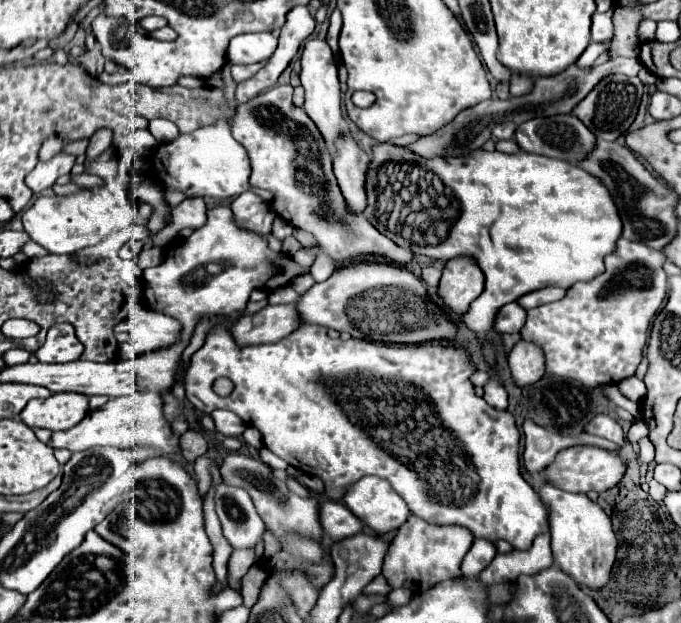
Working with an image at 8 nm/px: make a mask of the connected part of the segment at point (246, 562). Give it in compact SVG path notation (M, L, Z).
M236 550L228 560L228 586L240 592L240 580L246 576L250 566L254 564L254 550Z

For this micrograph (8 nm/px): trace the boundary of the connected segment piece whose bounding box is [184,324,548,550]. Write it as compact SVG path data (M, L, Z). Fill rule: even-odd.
M302 324L296 332L292 332L290 336L286 336L274 344L238 346L234 342L234 338L230 336L230 330L218 326L212 332L208 332L204 346L192 356L186 376L184 376L184 388L186 388L186 400L190 400L196 410L200 410L204 414L210 414L212 410L218 410L218 408L230 410L236 416L240 416L246 424L256 426L262 432L262 442L268 450L272 450L276 456L280 456L288 464L298 466L302 472L322 478L322 482L326 486L324 494L332 500L340 500L344 496L348 484L358 482L362 476L376 474L392 484L392 488L404 498L404 502L408 504L408 508L414 516L418 516L430 524L458 524L458 526L468 528L472 534L476 534L474 538L484 538L490 542L506 540L516 550L528 550L532 546L532 540L538 534L548 532L548 508L542 504L540 496L532 490L532 486L520 476L520 464L518 464L520 432L516 428L514 416L506 410L494 410L492 406L488 406L482 398L478 398L474 394L474 386L470 384L472 372L474 372L474 366L470 364L466 350L460 350L454 346L440 346L440 344L430 344L430 342L426 342L426 344L382 344L380 342L378 344L378 342L356 340L356 338L332 340L326 334L326 328L318 326L318 324ZM220 376L230 378L234 384L234 390L226 398L214 394L214 390L212 390L214 380Z

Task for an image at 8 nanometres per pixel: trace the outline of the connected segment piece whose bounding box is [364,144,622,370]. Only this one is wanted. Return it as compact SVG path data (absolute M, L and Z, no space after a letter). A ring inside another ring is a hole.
M378 144L374 146L374 160L370 162L366 192L368 192L368 208L364 216L396 244L412 250L414 254L426 254L428 258L436 258L436 260L452 260L456 256L466 254L478 262L478 266L486 276L486 288L484 288L484 294L470 304L470 310L462 316L462 322L470 330L474 330L476 336L482 340L482 356L492 370L496 364L496 346L486 342L488 332L496 328L496 332L514 334L514 332L520 332L526 322L526 310L516 300L538 288L546 288L546 286L570 288L576 282L592 280L594 276L602 274L604 256L616 250L616 240L622 234L622 220L618 214L618 206L612 202L610 192L602 182L598 182L598 178L594 178L580 166L562 162L558 158L554 160L554 158L528 154L528 152L502 154L496 150L494 152L478 150L462 158L422 160L420 156L404 148L398 148L392 144ZM402 160L418 164L424 170L434 172L438 178L434 178L430 188L426 188L426 198L418 198L418 212L410 214L410 220L404 222L408 230L404 230L404 234L396 234L384 228L374 216L376 200L378 200L376 186L378 186L378 170L384 164L402 162Z

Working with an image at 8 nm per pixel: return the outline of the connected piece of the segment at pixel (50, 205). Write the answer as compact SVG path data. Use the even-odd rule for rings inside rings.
M120 174L118 178L106 182L104 188L80 190L70 196L40 196L24 214L22 224L32 240L42 244L48 252L70 254L86 246L96 246L108 234L118 232L132 224L132 202L126 196L128 176Z

